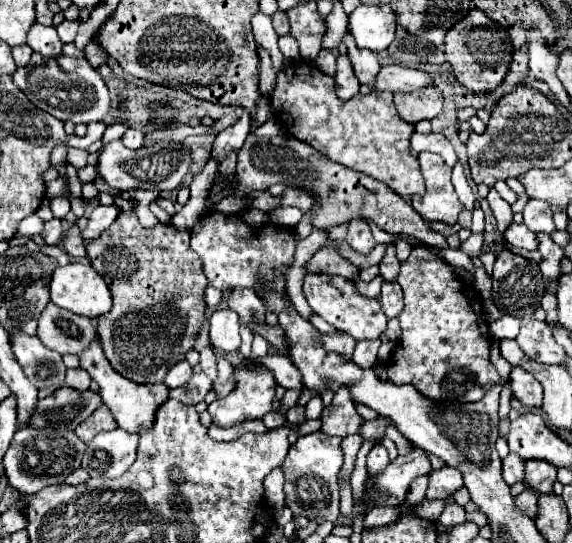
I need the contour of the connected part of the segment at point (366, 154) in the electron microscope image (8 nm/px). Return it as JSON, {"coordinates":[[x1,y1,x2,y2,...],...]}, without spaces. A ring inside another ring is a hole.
{"coordinates":[[292,62,278,74,270,100,276,116,288,126,288,134,308,142,332,162,384,182,400,196,424,194,420,164,416,156,408,154,414,128,398,116,390,92,370,92,340,100,334,94,332,76,324,74,314,62]]}

